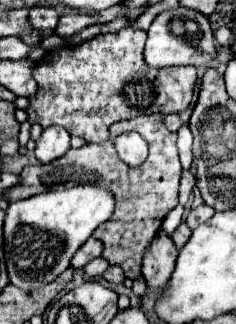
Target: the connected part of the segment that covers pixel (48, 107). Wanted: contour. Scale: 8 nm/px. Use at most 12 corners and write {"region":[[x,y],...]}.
{"region":[[125,27],[45,51],[27,121],[103,143],[191,103],[195,67],[149,67]]}

